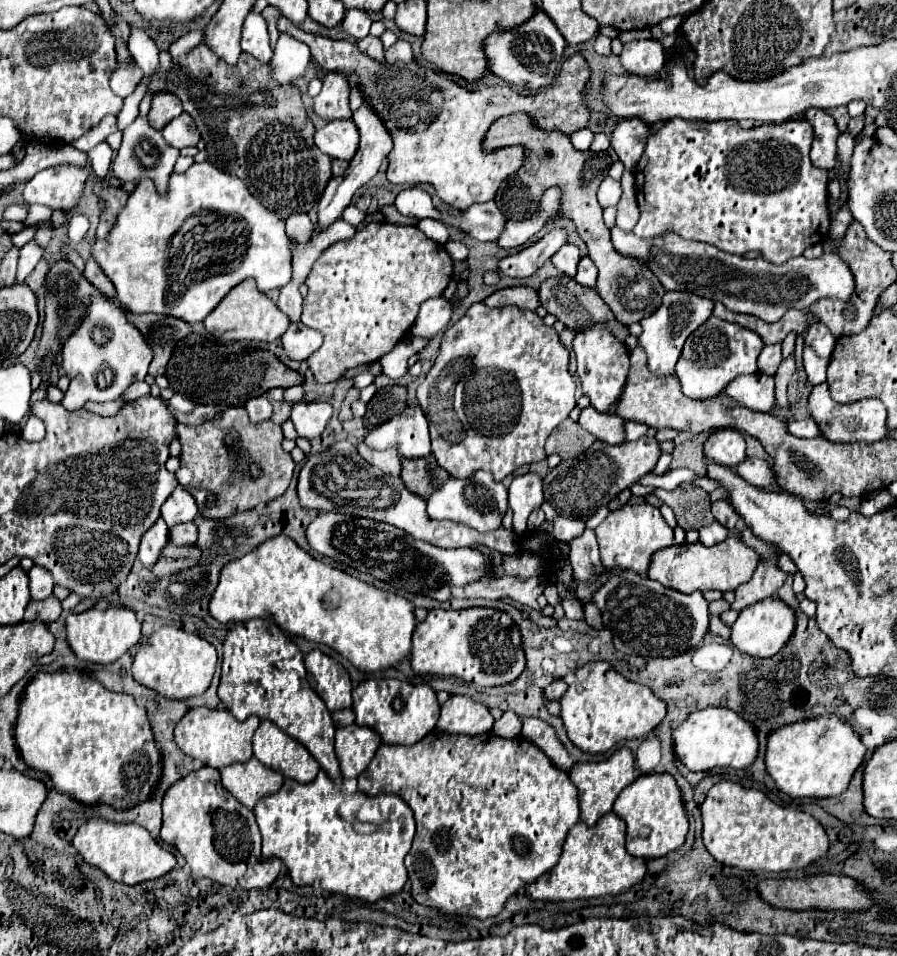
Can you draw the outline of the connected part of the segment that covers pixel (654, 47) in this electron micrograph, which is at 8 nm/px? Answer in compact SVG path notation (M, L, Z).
M630 41L620 53L624 69L638 77L656 77L664 67L664 49L658 41Z

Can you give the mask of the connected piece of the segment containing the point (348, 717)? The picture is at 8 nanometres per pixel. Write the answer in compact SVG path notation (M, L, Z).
M352 709L336 711L336 713L332 713L332 719L334 719L334 725L336 725L336 727L352 725L352 723L354 723L354 711L352 711Z

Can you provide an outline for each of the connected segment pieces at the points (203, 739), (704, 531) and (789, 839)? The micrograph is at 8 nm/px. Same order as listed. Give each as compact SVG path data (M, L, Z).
M198 707L198 709L190 709L180 719L174 731L174 739L176 739L176 745L186 755L190 755L192 759L200 761L206 767L214 767L220 771L232 763L246 763L252 757L252 737L258 725L260 725L258 717L246 719L242 723L236 721L234 717L230 717L226 707L218 707L218 709Z
M718 521L712 523L710 527L702 527L698 533L700 533L700 541L706 547L712 547L716 543L722 543L730 535L730 531L726 531L726 527L722 527Z
M732 781L716 783L708 791L700 811L706 849L718 863L730 867L770 873L798 871L820 857L826 857L830 847L824 827L812 815L780 807L772 803L762 791L742 789Z

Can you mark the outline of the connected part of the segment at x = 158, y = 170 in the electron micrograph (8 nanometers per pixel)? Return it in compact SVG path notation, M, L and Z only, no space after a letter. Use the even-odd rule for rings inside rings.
M138 117L130 127L122 131L122 145L114 159L114 175L120 181L134 181L134 179L148 177L156 183L158 191L166 191L166 179L170 177L178 157L180 157L180 151L170 149L168 143L164 143L162 133L154 129L146 117Z

